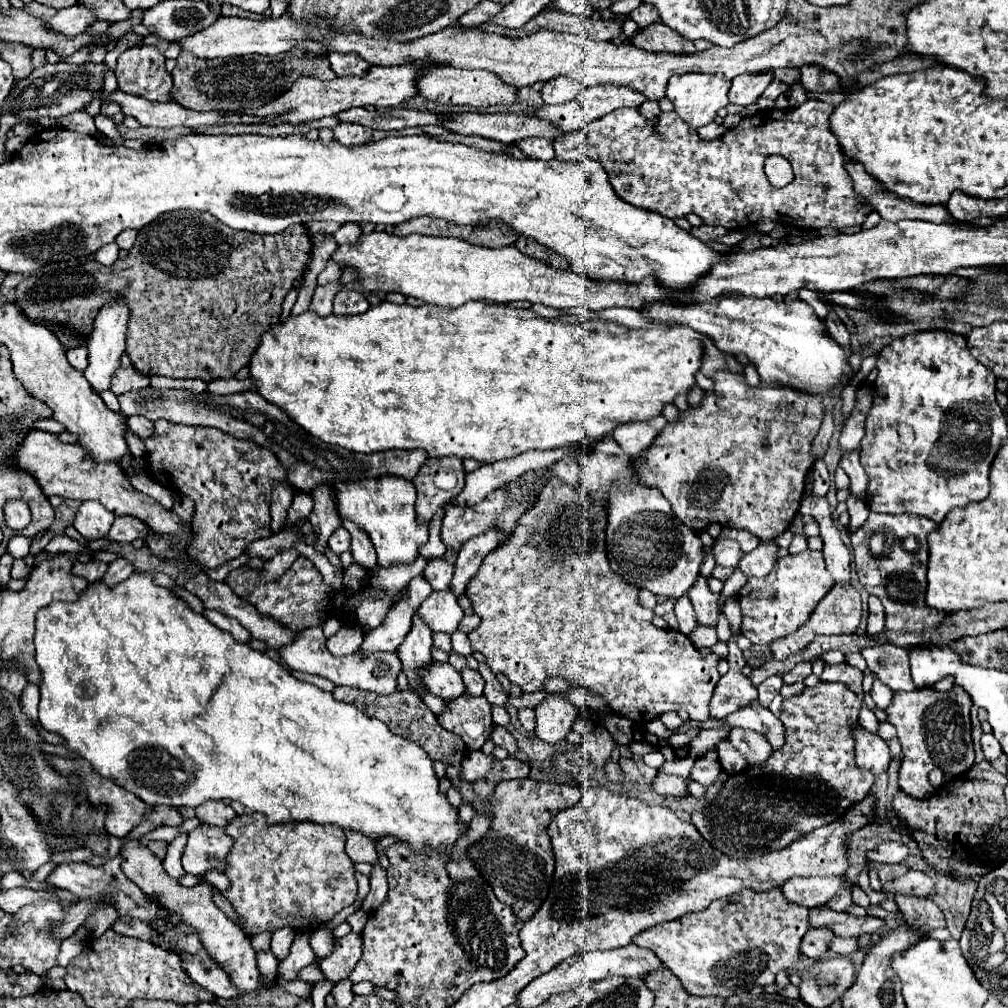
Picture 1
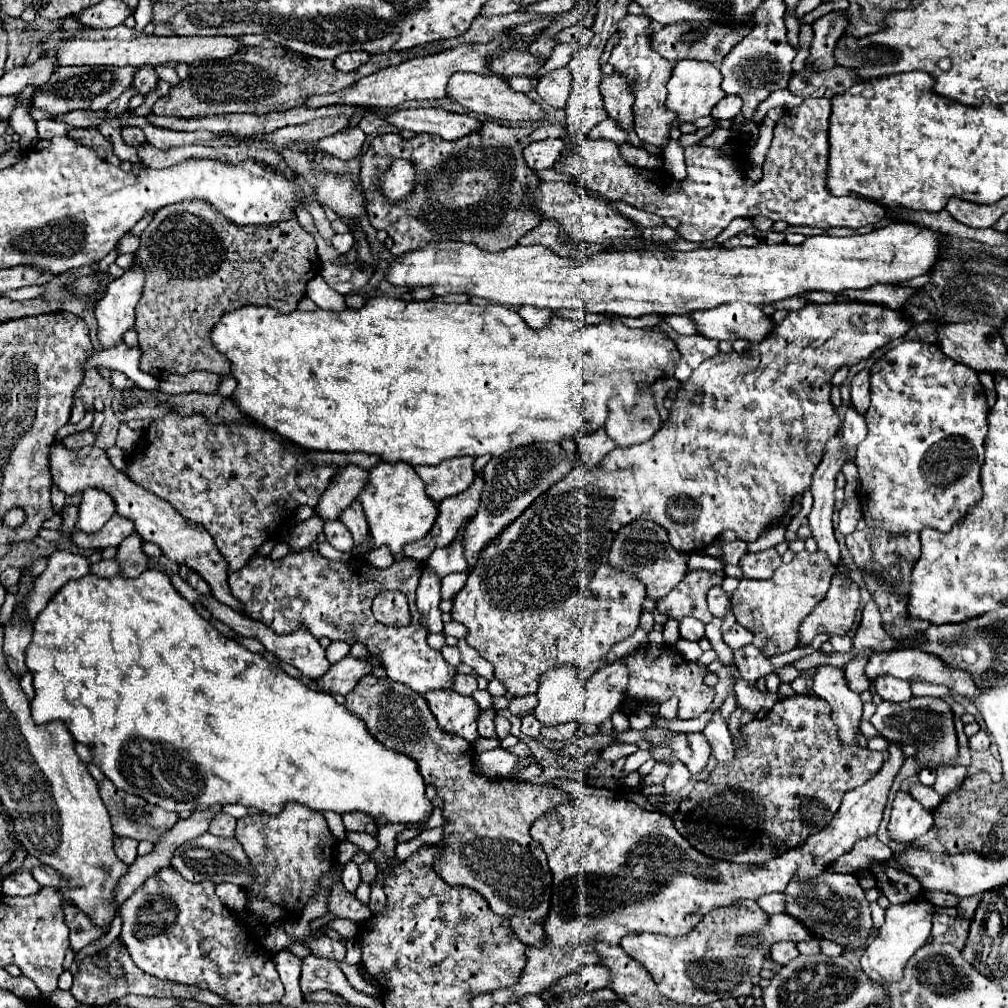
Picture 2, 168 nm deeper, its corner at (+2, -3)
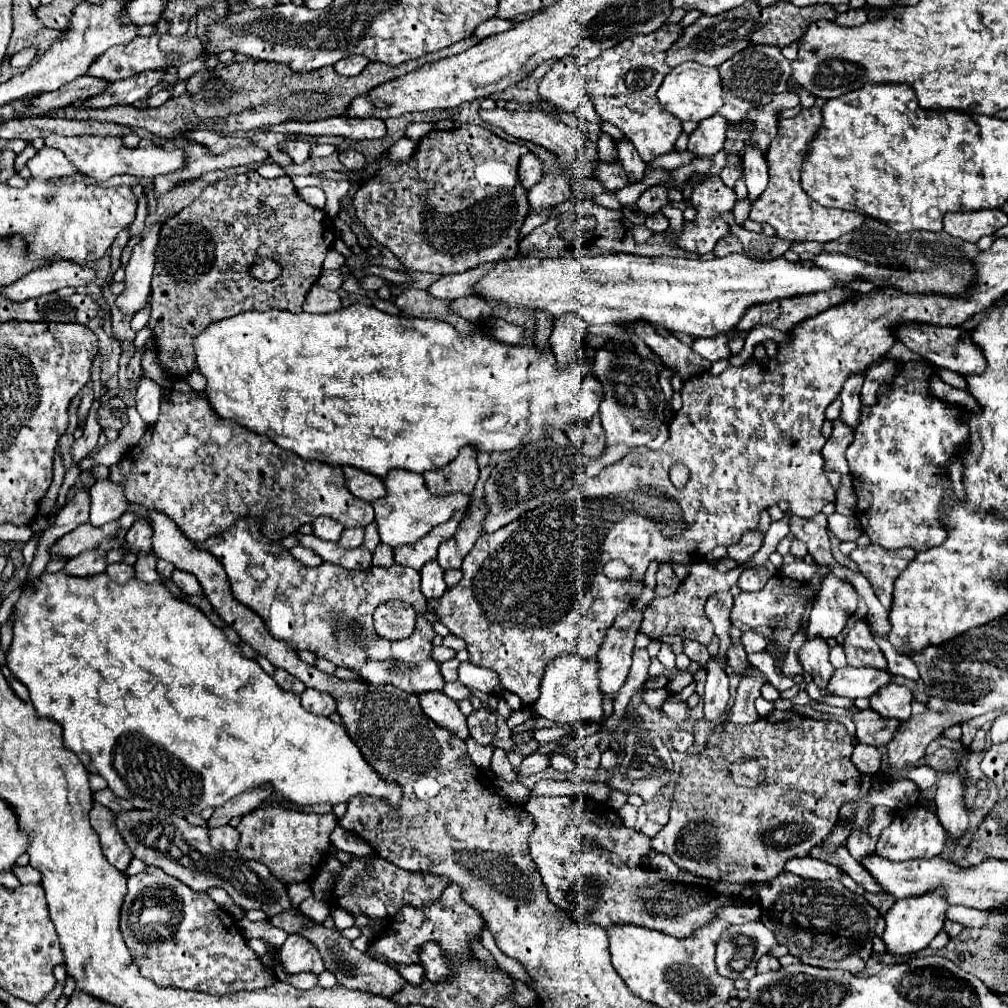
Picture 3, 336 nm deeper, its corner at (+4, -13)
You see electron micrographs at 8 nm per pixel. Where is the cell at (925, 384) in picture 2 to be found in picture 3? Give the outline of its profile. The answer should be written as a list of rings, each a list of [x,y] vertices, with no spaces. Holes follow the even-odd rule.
[[[911,361],[911,363],[905,363],[901,365],[897,377],[893,379],[893,383],[879,395],[879,403],[875,403],[873,407],[867,407],[867,409],[861,409],[861,419],[859,419],[859,425],[855,429],[855,439],[853,443],[847,447],[847,463],[849,463],[849,469],[851,469],[851,477],[853,477],[853,489],[855,489],[855,495],[857,495],[857,507],[855,507],[855,517],[859,519],[861,527],[863,527],[863,533],[867,533],[871,537],[873,543],[885,547],[885,549],[901,549],[901,547],[911,547],[915,551],[927,551],[935,545],[941,545],[945,539],[947,539],[947,531],[941,527],[939,523],[939,515],[941,515],[941,509],[943,509],[943,501],[955,501],[955,499],[963,499],[965,497],[965,487],[963,487],[963,481],[961,481],[961,473],[963,473],[963,465],[961,465],[961,459],[957,457],[959,455],[959,449],[961,449],[961,443],[965,443],[967,439],[967,425],[961,425],[961,409],[955,407],[955,405],[947,405],[935,397],[931,397],[929,393],[929,375],[933,371],[921,363],[921,361]]]

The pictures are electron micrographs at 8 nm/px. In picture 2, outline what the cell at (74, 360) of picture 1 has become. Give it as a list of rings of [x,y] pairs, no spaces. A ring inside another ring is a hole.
[[[123,341],[119,347],[113,347],[109,351],[93,351],[93,355],[85,361],[85,371],[91,367],[107,367],[115,371],[123,371],[133,379],[141,389],[159,389],[159,379],[153,375],[147,375],[139,369],[139,347],[127,347]]]

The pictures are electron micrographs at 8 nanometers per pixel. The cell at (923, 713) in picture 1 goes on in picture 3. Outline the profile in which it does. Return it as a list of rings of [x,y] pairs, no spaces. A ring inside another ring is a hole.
[[[865,709],[853,715],[853,723],[855,723],[855,737],[859,743],[867,743],[873,747],[881,747],[887,745],[895,733],[895,729],[899,727],[899,721],[895,719],[883,719],[879,717],[879,713]]]

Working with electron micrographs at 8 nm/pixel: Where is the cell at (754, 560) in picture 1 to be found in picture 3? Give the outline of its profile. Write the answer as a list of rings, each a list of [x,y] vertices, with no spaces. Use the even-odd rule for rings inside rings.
[[[745,569],[737,581],[741,591],[759,591],[769,581],[769,575],[761,573],[761,569]]]

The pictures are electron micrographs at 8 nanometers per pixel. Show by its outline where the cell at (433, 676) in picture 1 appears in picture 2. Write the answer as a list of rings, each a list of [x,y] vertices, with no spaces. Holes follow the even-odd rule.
[[[307,549],[301,553],[289,553],[279,561],[253,555],[243,569],[229,575],[229,587],[231,595],[239,599],[243,613],[265,623],[275,633],[285,635],[297,631],[297,627],[307,627],[317,639],[329,637],[331,641],[341,639],[347,643],[357,639],[367,645],[369,653],[381,657],[383,667],[393,681],[405,683],[413,691],[425,695],[427,691],[451,689],[457,671],[453,665],[445,663],[439,651],[427,645],[427,631],[417,623],[419,613],[415,609],[415,591],[421,573],[423,567],[415,559],[403,559],[393,563],[389,569],[377,569],[363,559],[361,563],[329,561],[317,551]],[[383,589],[399,589],[407,595],[411,611],[411,621],[407,627],[385,627],[375,621],[371,601]]]

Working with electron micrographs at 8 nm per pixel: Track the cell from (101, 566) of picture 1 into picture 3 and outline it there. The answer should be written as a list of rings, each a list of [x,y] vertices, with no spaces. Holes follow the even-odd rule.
[[[111,563],[105,573],[117,583],[127,583],[131,577],[135,577],[135,569],[127,563]]]

